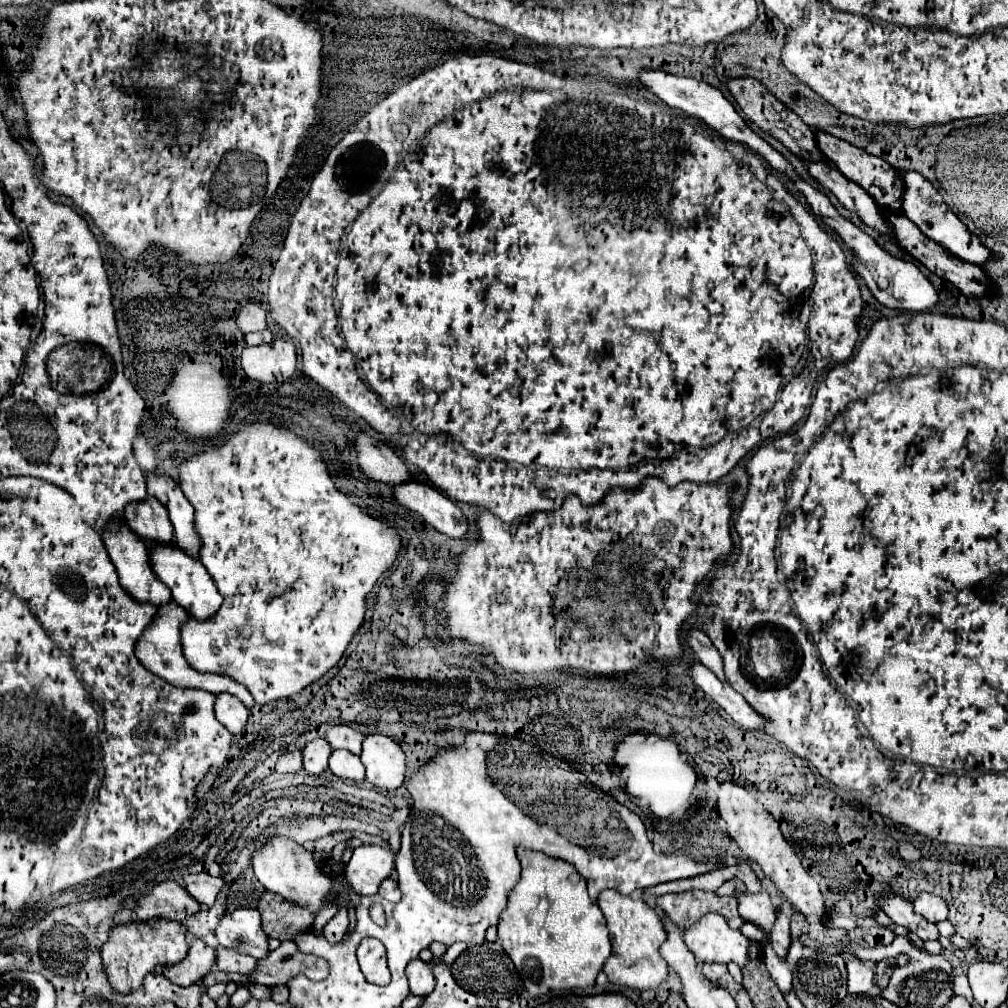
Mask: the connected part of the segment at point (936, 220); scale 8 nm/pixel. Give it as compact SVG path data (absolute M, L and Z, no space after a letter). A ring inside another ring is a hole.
M909 171L903 173L903 179L907 179L907 195L903 195L903 213L923 231L925 237L929 237L931 241L943 245L949 253L953 253L955 257L973 263L973 265L983 265L987 261L993 259L993 251L987 249L977 235L973 235L957 217L955 213L947 207L947 203L943 201L943 197L939 195L939 191L919 173Z

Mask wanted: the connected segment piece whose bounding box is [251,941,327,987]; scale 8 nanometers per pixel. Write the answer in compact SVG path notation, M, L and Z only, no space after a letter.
M295 941L281 943L279 949L271 951L267 959L259 961L257 973L251 981L261 985L283 985L295 975L305 975L311 981L321 981L327 977L327 963L321 957L301 953Z

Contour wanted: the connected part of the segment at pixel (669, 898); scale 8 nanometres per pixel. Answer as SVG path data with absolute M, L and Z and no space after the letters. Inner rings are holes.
M683 891L683 893L671 893L655 899L655 909L659 913L665 913L681 933L685 933L685 927L691 927L707 913L719 913L725 917L725 921L739 929L745 919L737 913L737 899L733 895L719 897L717 893L707 891Z

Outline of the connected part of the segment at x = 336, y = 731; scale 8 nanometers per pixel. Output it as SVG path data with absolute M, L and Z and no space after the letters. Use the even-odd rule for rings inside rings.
M337 725L337 727L327 729L325 739L329 741L329 745L333 749L347 749L355 755L361 755L361 743L363 743L365 735L347 725Z

